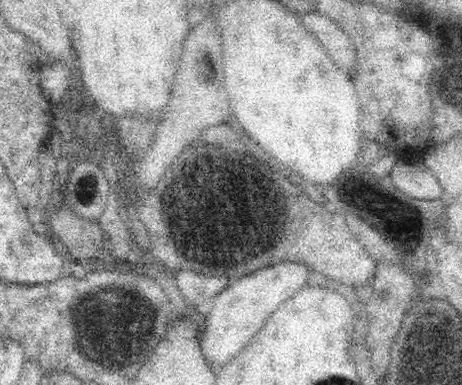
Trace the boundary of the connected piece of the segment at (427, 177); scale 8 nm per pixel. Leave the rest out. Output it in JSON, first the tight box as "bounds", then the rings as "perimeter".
{"bounds":[391,160,444,200],"perimeter":[[[398,160],[391,177],[402,192],[418,200],[440,200],[444,194],[434,174],[422,162]]]}

